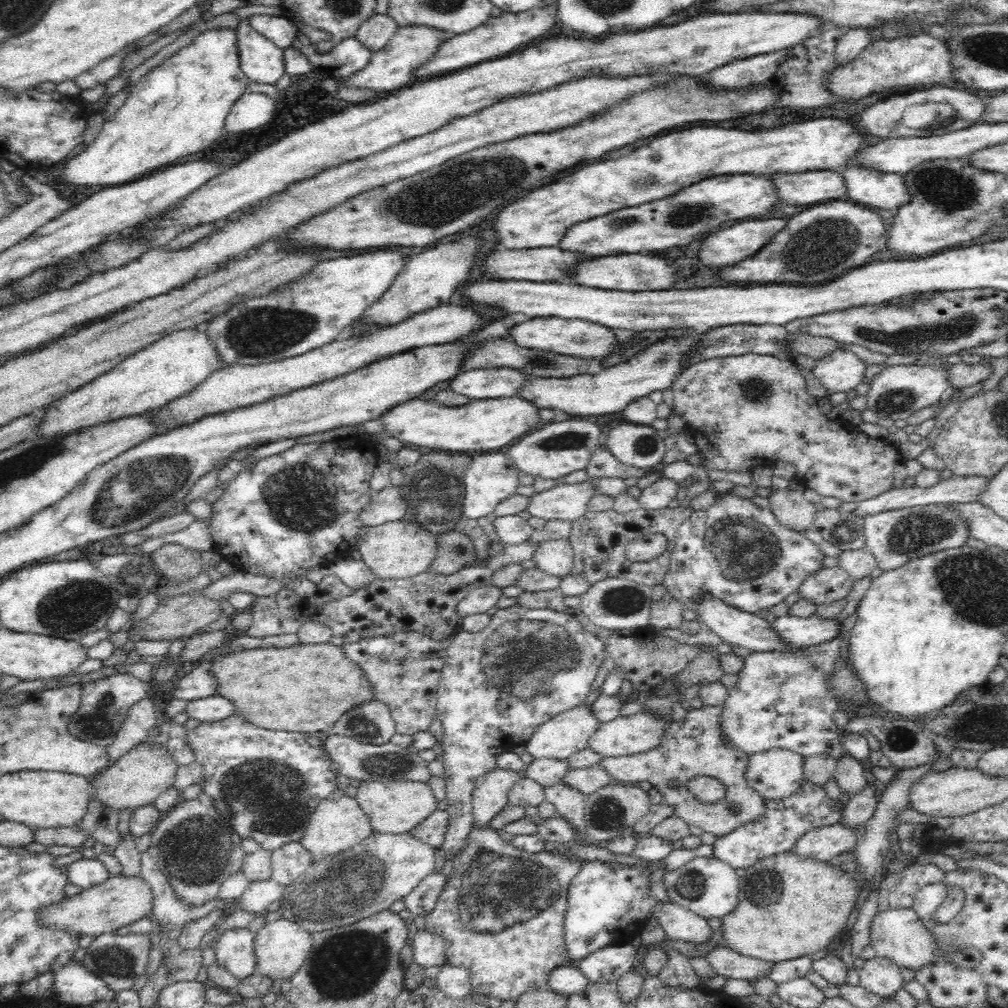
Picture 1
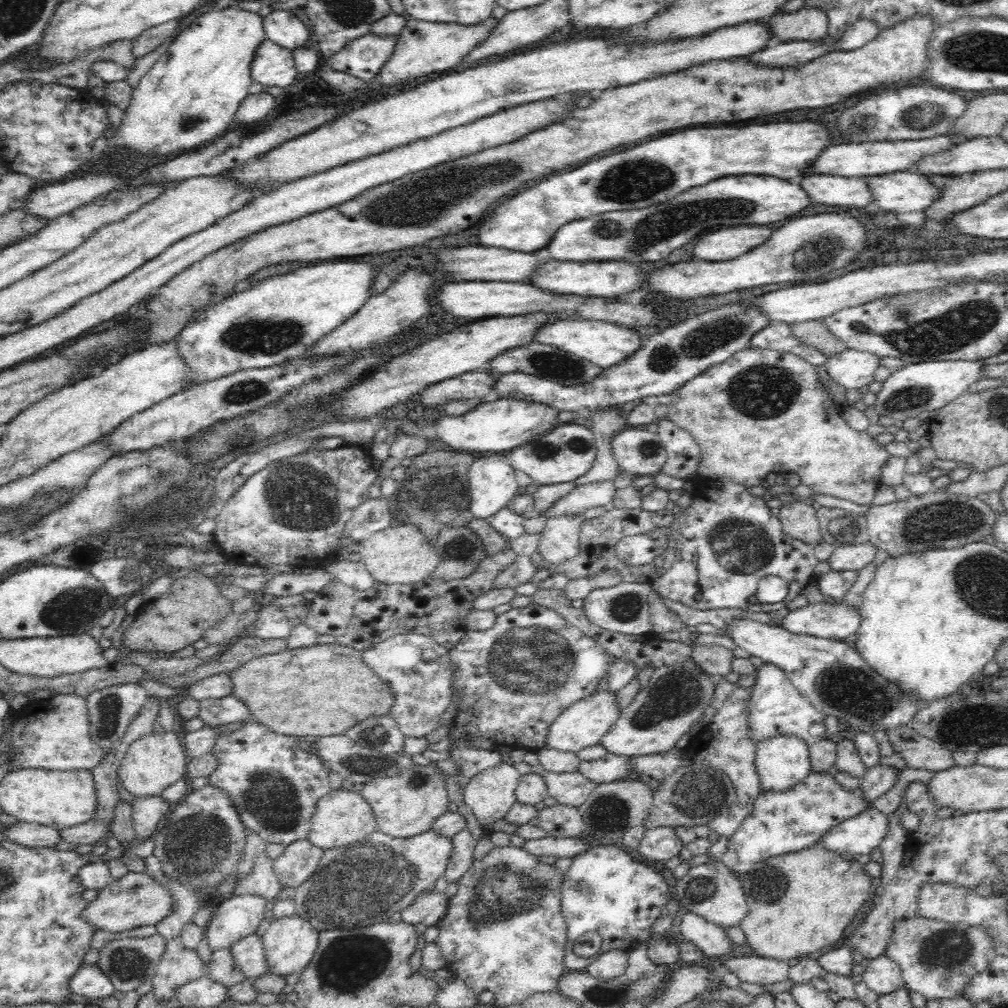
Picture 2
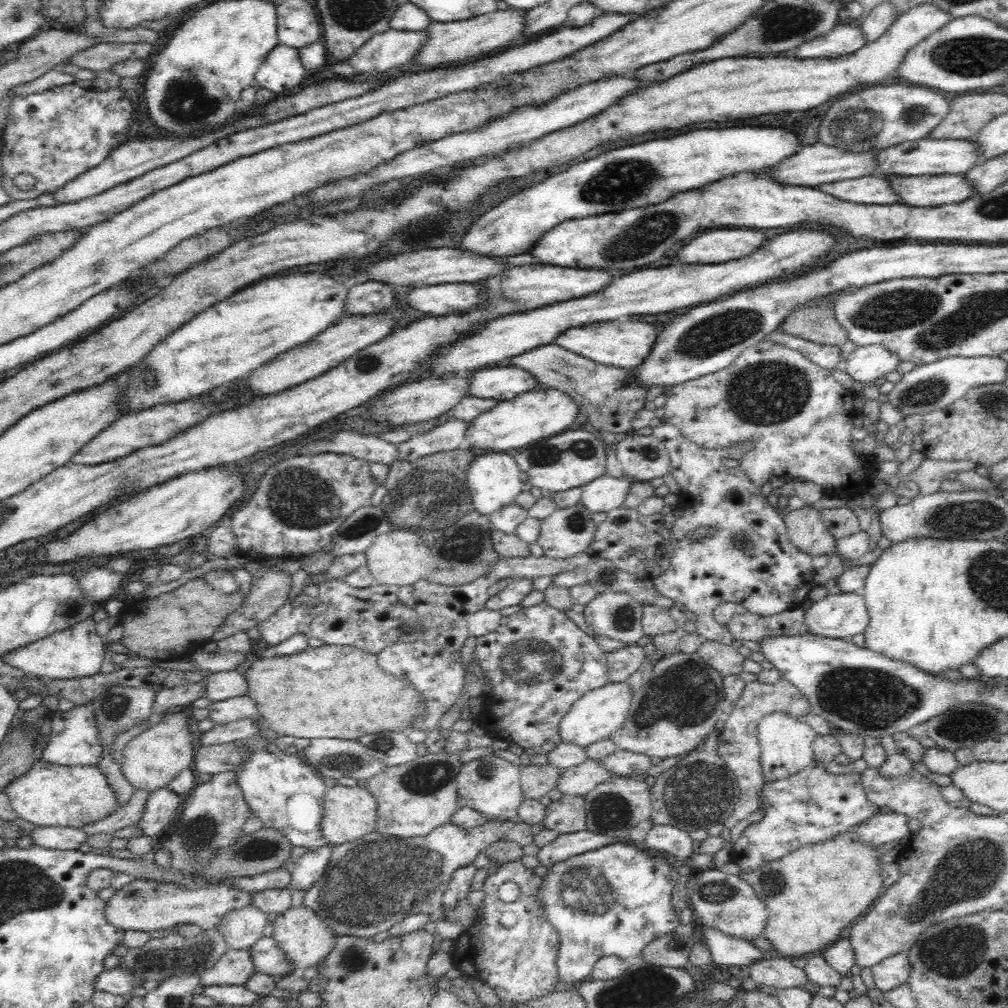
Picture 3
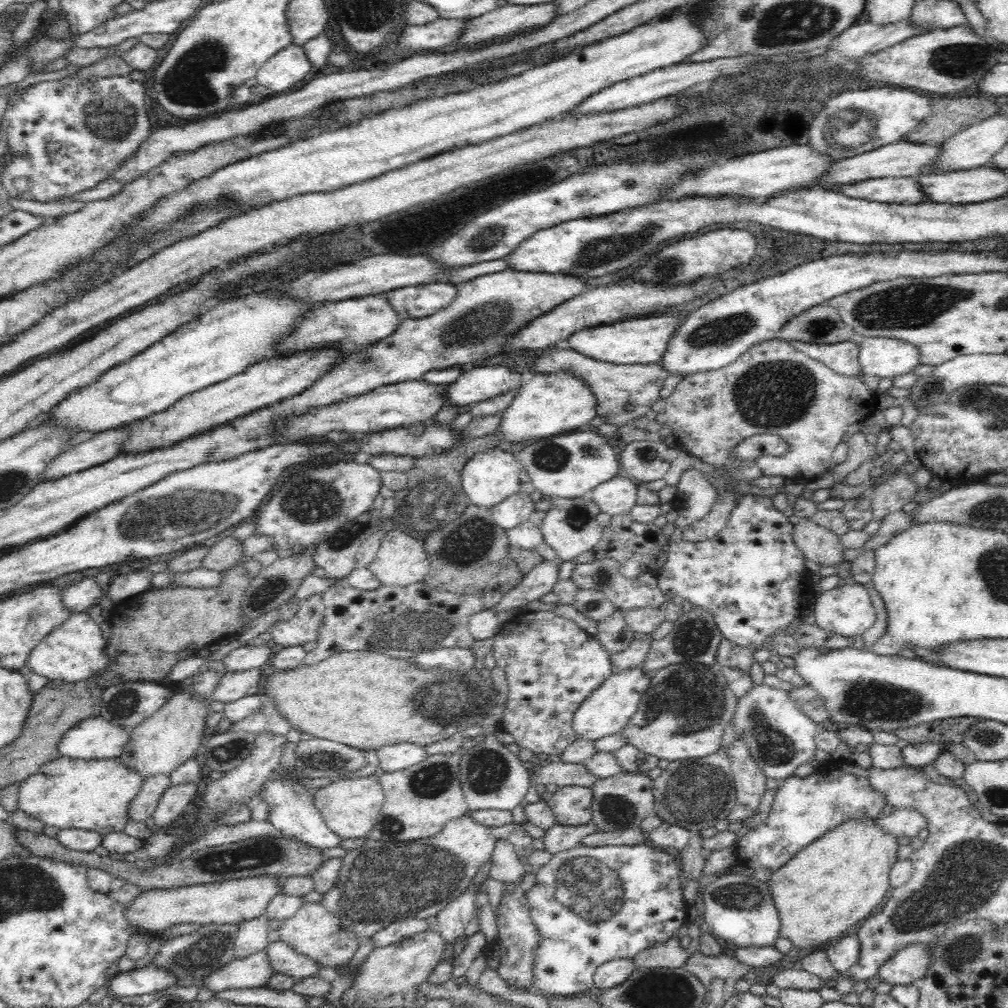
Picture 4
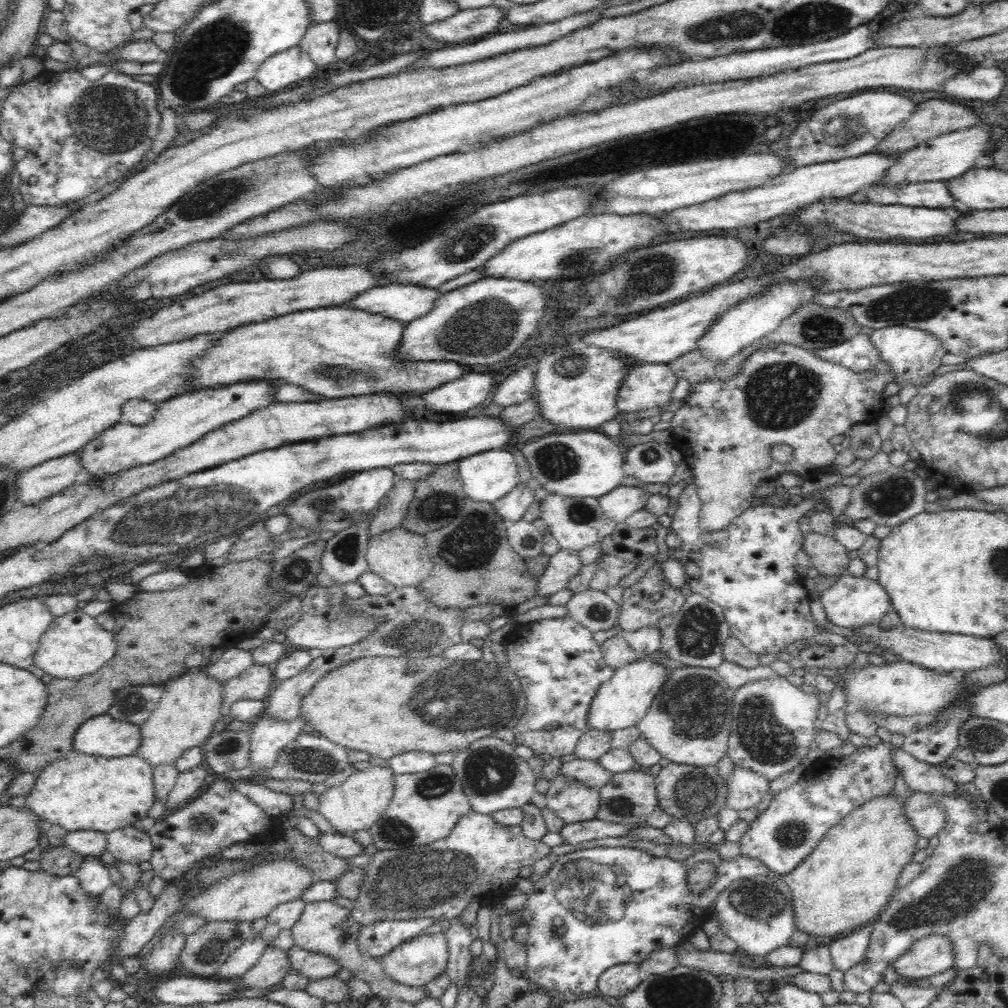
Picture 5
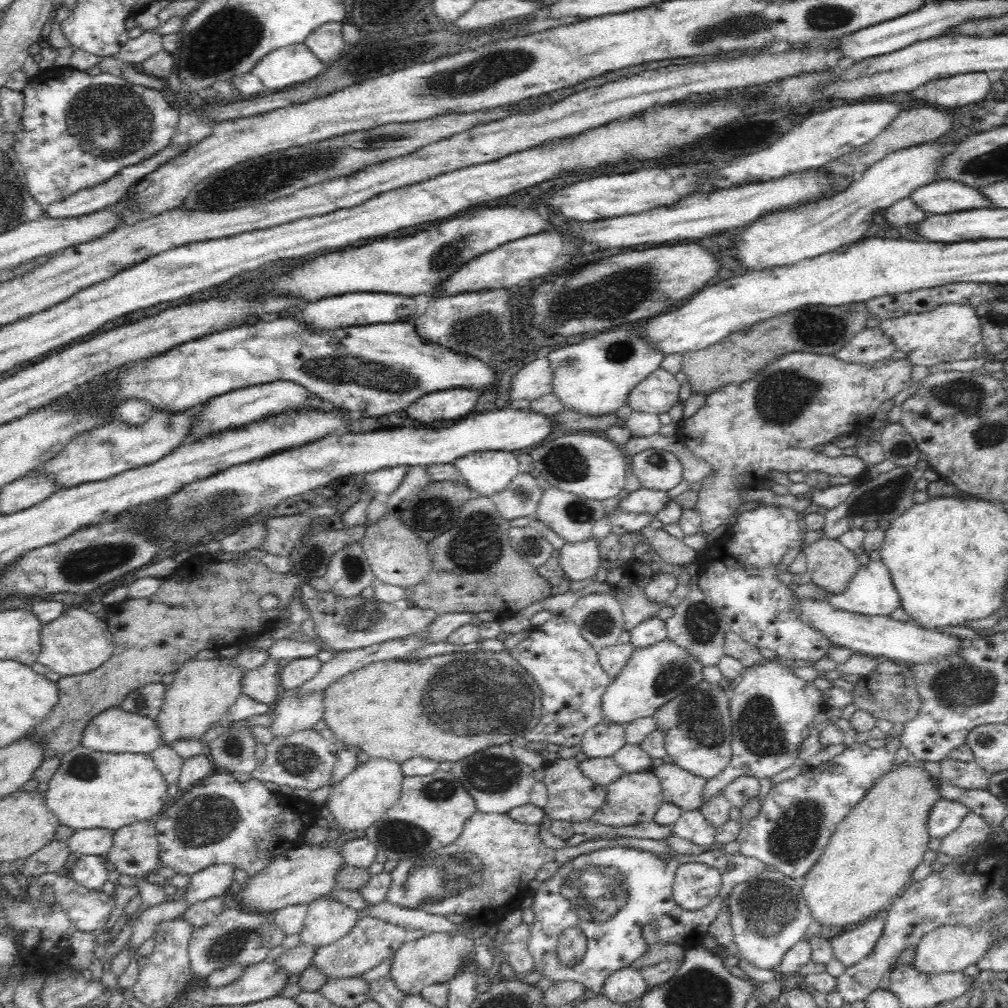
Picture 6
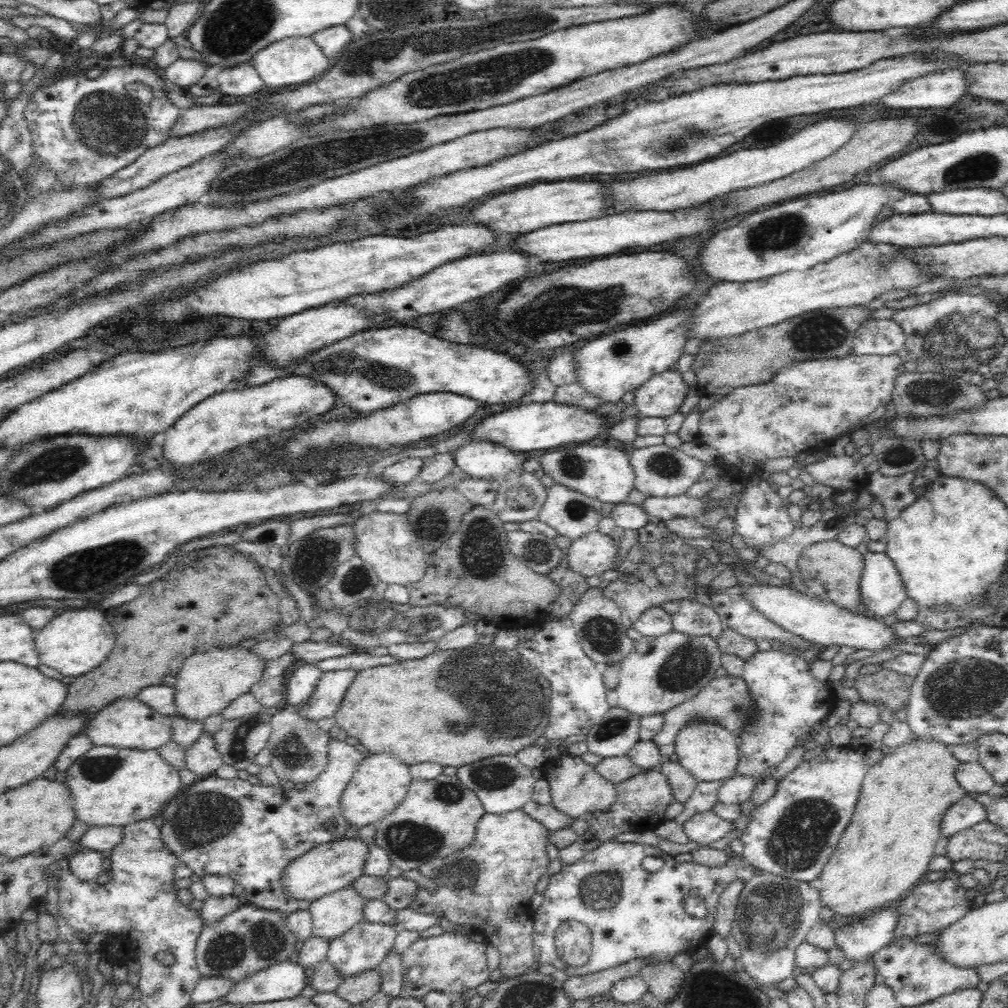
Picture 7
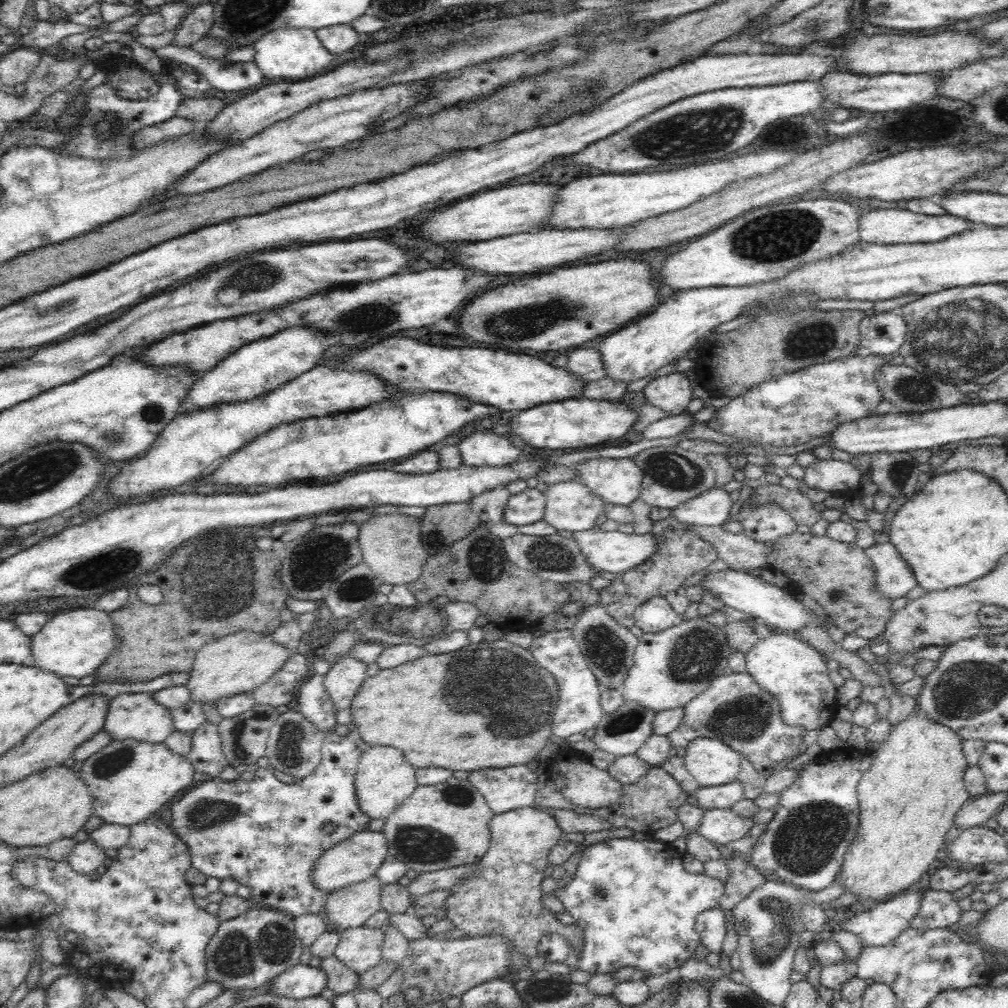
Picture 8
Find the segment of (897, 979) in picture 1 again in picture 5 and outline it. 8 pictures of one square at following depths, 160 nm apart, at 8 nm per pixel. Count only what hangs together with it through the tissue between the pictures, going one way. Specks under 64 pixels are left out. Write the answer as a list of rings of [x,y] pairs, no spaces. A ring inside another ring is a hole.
[[[924,936],[891,966],[906,979],[925,979],[953,968],[953,945],[946,936]]]

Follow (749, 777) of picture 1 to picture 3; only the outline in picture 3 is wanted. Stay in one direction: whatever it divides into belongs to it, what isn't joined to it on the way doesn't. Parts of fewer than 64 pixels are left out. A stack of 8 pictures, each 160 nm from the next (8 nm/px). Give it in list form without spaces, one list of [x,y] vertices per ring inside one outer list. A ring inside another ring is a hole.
[[[782,711],[773,712],[763,717],[758,722],[758,738],[761,771],[765,782],[788,778],[814,761],[811,746],[817,734],[805,720],[795,720],[795,718]]]

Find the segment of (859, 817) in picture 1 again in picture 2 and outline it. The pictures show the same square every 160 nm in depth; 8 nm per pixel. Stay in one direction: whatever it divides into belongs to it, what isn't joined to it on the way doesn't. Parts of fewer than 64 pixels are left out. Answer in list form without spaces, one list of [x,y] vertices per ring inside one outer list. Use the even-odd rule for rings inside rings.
[[[876,765],[867,768],[860,784],[860,793],[866,805],[874,806],[874,802],[888,792],[897,781],[898,769],[893,766]]]

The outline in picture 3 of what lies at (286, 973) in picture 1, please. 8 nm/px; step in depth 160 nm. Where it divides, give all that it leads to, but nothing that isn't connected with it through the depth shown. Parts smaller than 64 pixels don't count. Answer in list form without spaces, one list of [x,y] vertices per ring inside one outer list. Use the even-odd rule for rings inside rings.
[[[300,905],[292,907],[279,915],[268,935],[276,942],[278,949],[285,953],[286,959],[293,966],[293,971],[318,965],[333,948],[337,936],[324,922],[316,917],[314,911]]]

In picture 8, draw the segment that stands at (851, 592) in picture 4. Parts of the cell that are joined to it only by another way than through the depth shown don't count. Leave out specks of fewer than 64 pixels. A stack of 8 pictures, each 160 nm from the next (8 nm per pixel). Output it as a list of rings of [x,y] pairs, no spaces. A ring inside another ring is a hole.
[[[890,541],[874,543],[865,548],[864,552],[874,567],[875,584],[883,598],[894,600],[906,597],[917,586],[910,567]]]

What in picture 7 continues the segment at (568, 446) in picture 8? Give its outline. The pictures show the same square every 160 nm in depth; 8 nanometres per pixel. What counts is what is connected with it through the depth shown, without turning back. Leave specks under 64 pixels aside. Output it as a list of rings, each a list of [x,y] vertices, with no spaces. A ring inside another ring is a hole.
[[[521,401],[522,406],[514,406],[500,414],[484,418],[480,424],[468,430],[472,442],[492,442],[500,444],[514,453],[528,452],[530,455],[546,452],[564,446],[564,444],[587,443],[600,432],[604,419],[588,409],[548,402]]]

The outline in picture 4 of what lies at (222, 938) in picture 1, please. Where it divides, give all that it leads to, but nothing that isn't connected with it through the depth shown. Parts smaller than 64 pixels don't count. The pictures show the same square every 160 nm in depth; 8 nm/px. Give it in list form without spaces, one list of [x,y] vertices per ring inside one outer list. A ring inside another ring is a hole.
[[[280,940],[269,942],[265,954],[274,973],[294,977],[296,980],[316,975],[320,967],[314,960],[297,954]]]

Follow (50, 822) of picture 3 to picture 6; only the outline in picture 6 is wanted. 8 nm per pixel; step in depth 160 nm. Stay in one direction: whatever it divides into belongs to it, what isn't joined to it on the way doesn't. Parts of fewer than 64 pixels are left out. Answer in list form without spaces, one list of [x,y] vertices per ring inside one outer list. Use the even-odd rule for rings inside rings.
[[[82,745],[60,756],[60,766],[47,782],[44,803],[69,828],[118,830],[157,817],[168,805],[166,781],[149,754],[98,752]]]

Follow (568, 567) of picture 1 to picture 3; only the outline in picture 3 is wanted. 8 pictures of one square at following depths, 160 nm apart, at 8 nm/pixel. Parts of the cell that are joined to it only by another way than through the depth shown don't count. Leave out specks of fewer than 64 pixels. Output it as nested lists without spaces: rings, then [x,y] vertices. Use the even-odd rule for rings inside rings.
[[[578,502],[569,508],[558,508],[541,521],[537,544],[548,558],[570,558],[588,548],[596,530],[591,513]]]

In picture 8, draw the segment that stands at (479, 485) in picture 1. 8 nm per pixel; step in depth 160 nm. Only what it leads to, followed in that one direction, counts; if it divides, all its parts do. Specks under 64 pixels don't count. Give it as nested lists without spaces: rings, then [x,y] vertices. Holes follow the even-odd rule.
[[[474,432],[460,442],[459,452],[463,466],[502,468],[518,460],[521,453],[508,436],[492,432]]]

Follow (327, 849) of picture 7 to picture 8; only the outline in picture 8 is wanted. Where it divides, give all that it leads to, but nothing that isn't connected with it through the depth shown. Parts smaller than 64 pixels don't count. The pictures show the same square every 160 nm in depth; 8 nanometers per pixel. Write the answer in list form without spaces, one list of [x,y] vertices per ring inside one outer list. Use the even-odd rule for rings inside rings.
[[[360,831],[350,836],[346,840],[341,840],[322,852],[312,870],[312,883],[318,889],[332,892],[339,888],[344,888],[349,884],[366,880],[368,877],[374,877],[374,872],[382,864],[382,860],[388,856],[386,849],[386,837],[382,831]]]

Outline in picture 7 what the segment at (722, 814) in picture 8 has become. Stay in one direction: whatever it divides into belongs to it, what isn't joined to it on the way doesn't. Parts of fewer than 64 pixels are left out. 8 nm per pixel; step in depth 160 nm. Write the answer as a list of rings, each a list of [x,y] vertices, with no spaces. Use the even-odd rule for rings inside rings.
[[[710,810],[691,816],[681,825],[690,842],[709,846],[726,836],[732,828],[732,823],[733,821],[724,820]]]

